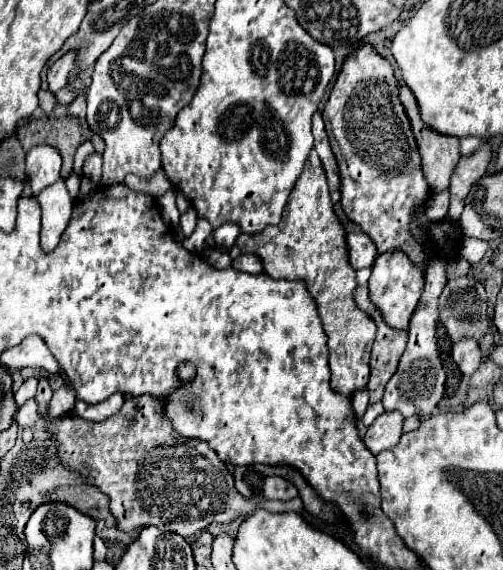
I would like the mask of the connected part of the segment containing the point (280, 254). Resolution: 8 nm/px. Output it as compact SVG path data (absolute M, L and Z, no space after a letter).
M316 149L310 151L308 163L304 165L300 179L290 193L282 221L278 225L268 225L258 235L240 233L236 245L242 253L258 255L264 263L264 273L272 279L306 281L308 291L318 305L318 313L328 337L332 387L344 395L352 395L356 389L364 387L368 383L368 359L376 329L372 317L356 307L356 271L348 263L346 229L334 213L324 167L320 167Z

